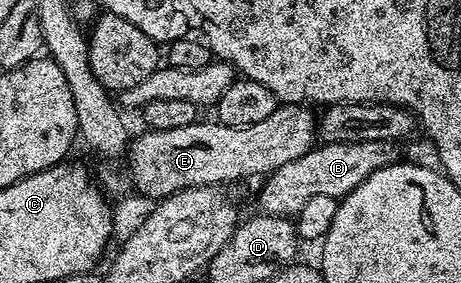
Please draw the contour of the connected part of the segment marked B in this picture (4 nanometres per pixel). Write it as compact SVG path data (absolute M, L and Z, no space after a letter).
M373 140L372 142L323 142L305 152L297 160L277 168L266 175L263 191L259 194L259 210L264 214L294 216L312 196L333 196L342 200L357 184L370 174L400 161L396 143Z

